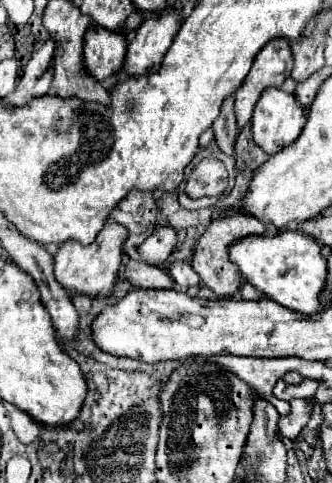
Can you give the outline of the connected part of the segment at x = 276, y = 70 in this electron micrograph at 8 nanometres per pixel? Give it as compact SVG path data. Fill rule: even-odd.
M271 40L263 46L263 50L255 56L249 78L245 78L243 88L235 92L235 114L239 132L245 124L249 124L253 116L253 108L267 88L281 88L285 78L291 74L293 58L287 40Z

